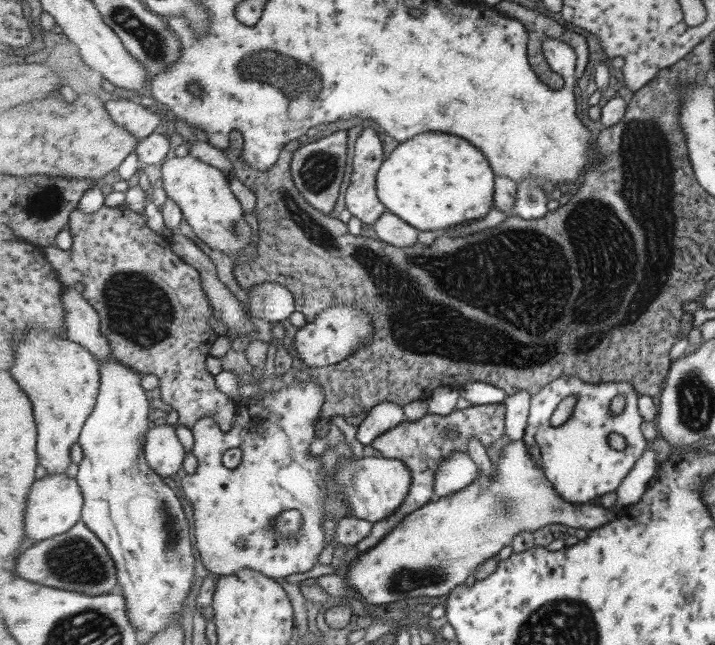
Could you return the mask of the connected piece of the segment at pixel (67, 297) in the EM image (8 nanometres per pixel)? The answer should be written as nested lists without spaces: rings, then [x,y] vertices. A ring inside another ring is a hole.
[[[69,288],[64,292],[67,338],[85,345],[102,365],[114,357],[110,342],[101,334],[99,313],[82,295],[79,288]]]

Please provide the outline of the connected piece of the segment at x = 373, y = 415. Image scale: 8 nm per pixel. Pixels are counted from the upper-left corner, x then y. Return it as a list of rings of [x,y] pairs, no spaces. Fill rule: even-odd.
[[[389,401],[378,403],[368,411],[367,418],[359,425],[357,440],[365,446],[372,446],[376,438],[405,420],[407,418],[403,406]]]

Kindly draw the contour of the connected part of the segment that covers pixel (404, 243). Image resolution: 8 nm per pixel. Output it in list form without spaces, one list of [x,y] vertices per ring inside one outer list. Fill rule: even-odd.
[[[390,211],[374,224],[374,231],[378,239],[395,247],[406,248],[419,243],[420,231]]]

